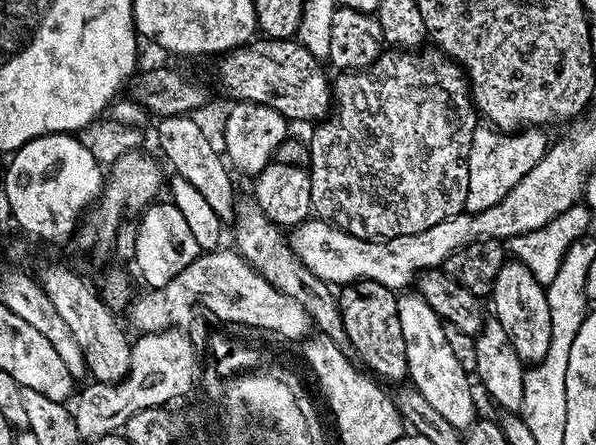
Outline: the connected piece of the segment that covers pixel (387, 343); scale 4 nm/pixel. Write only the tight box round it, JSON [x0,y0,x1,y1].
[338,280,408,381]

